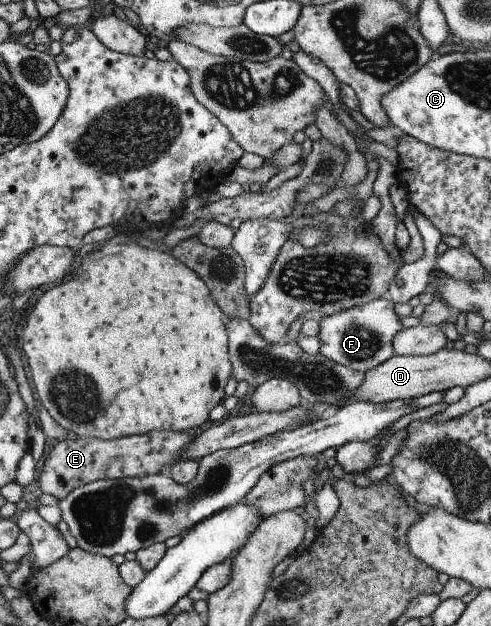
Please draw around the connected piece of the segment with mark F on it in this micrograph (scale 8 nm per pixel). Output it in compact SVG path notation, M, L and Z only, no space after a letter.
M386 296L321 317L317 324L318 354L358 373L368 371L392 356L392 337L403 328L398 313L394 313L394 302Z

